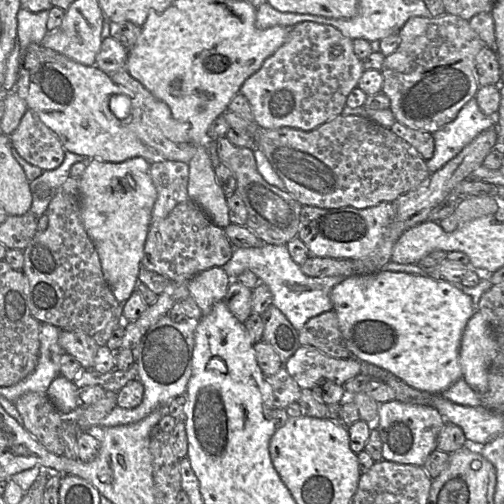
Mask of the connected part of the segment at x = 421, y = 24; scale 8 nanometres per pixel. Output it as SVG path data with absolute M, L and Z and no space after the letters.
M452 14L437 17L412 17L398 31L398 48L386 56L380 72L383 76L381 93L390 99L390 110L397 122L417 130L430 133L452 122L461 108L479 89L475 57L486 47L478 34L470 27L469 20Z

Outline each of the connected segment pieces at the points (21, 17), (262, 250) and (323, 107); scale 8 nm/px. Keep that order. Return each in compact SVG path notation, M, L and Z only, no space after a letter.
M20 8L17 13L17 39L20 43L20 62L23 55L23 50L34 43L41 44L48 32L47 19L49 10L38 13L31 12L25 8Z
M264 243L259 247L234 248L231 259L222 267L231 280L244 271L253 272L268 285L273 296L273 304L283 312L292 325L299 331L304 324L321 313L333 309L332 289L346 277L337 275L329 277L311 277L303 273L301 266L293 261L285 245Z
M306 21L288 29L284 44L243 83L239 94L244 95L249 101L253 121L259 127L265 129L291 127L311 131L341 115L348 95L357 88L365 68L362 60L354 52L353 40L344 36L335 27Z

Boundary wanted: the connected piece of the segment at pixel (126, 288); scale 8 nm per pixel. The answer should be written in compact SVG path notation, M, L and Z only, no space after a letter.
M142 157L123 162L92 159L80 179L80 213L83 226L98 252L104 278L119 303L129 299L139 282L144 245L157 200L150 166Z

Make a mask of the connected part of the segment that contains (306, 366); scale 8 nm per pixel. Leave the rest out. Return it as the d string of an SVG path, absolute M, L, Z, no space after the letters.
M309 345L301 346L284 363L301 389L314 389L325 381L343 385L361 373L361 366L361 362L355 357L333 358Z

